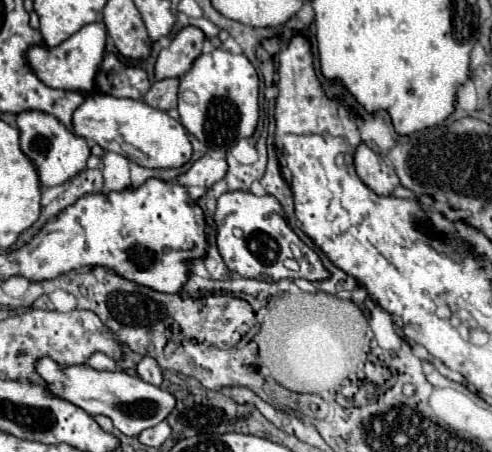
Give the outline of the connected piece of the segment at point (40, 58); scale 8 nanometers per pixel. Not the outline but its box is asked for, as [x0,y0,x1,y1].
[29,22,107,94]

